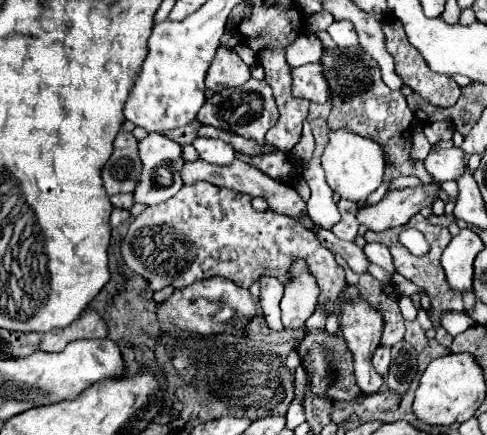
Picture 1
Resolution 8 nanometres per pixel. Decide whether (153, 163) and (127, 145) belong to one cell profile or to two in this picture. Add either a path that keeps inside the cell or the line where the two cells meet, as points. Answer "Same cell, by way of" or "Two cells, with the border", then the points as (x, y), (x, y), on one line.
Two cells, with the border (133, 192), (133, 190), (139, 185), (141, 170), (143, 169), (143, 163), (141, 162), (138, 149), (139, 142)

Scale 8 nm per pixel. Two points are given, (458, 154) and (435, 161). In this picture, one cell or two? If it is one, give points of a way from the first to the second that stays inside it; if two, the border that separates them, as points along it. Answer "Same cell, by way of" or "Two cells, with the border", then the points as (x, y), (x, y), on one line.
Same cell, by way of (444, 164)

